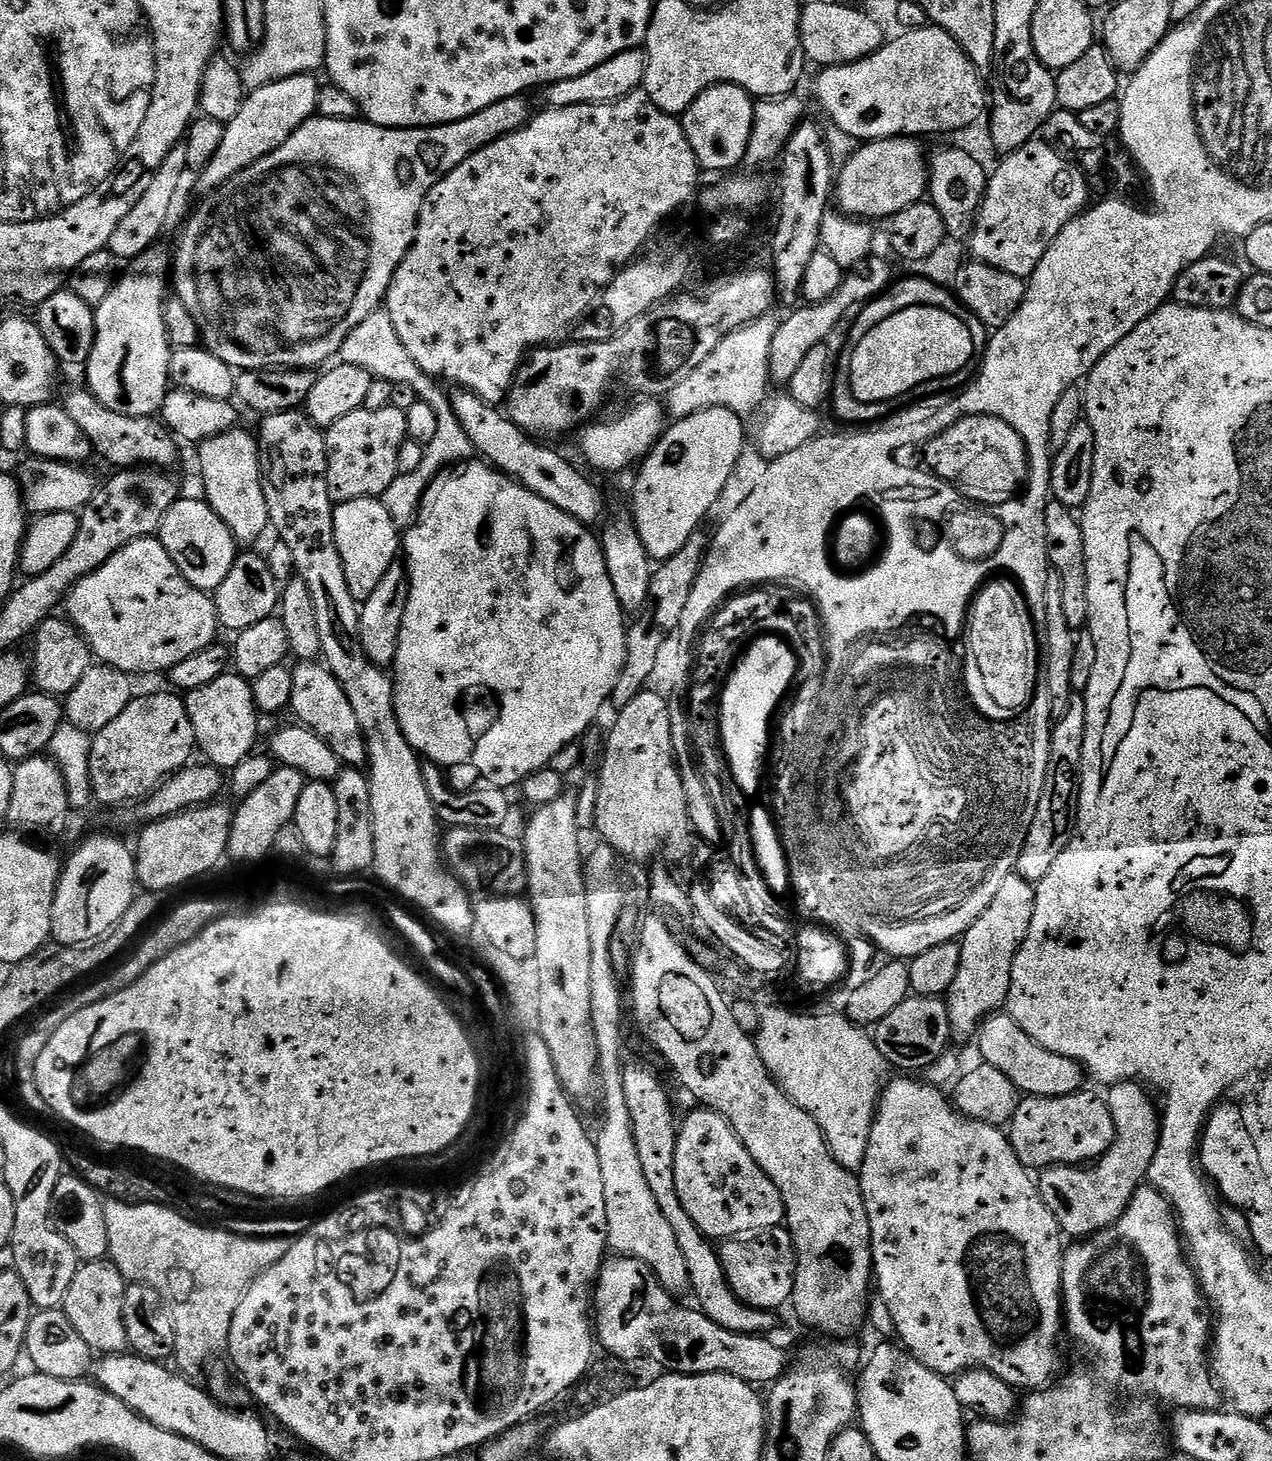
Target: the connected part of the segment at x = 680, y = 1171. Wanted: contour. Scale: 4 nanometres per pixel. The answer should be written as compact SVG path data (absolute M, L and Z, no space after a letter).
M711 1110L692 1112L683 1117L676 1134L674 1150L674 1186L686 1214L694 1218L694 1226L713 1242L727 1242L733 1238L748 1238L753 1234L767 1232L770 1228L781 1227L785 1223L784 1203L776 1184L754 1162L750 1150L738 1138L725 1116Z

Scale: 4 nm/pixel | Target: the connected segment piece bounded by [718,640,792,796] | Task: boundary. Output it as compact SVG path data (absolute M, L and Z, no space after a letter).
M764 640L764 644L756 644L756 648L752 648L752 656L740 664L736 680L726 680L719 693L719 739L722 741L722 752L724 750L728 755L728 764L732 767L737 786L748 796L754 795L760 788L764 760L769 755L764 749L764 724L768 724L768 712L772 712L772 704L780 700L780 692L784 692L788 676L792 676L792 656L788 656L788 648L784 648L784 644L776 644L776 640Z

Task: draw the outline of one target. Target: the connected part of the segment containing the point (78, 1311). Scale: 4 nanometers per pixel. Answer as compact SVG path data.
M108 1258L81 1263L78 1274L74 1274L74 1282L70 1282L62 1311L66 1318L70 1318L70 1326L82 1334L86 1346L90 1346L93 1353L119 1356L129 1351L124 1317L128 1285L129 1281L125 1280L118 1266Z

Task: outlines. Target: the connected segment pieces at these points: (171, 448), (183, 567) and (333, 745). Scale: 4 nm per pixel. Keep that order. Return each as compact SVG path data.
M84 386L66 393L64 400L62 399L62 406L66 414L70 414L70 419L82 426L82 434L86 434L86 438L92 443L93 453L97 457L109 460L114 466L113 469L151 466L168 470L176 460L177 441L159 419L118 414L102 406L102 402L98 402L98 398L94 398L94 394Z
M203 498L176 500L162 518L158 539L186 582L209 594L215 593L216 588L222 586L222 581L226 574L230 574L230 566L234 566L238 555L238 545L226 522L214 514L208 501Z
M300 662L292 668L294 694L290 712L297 716L299 723L309 728L334 754L338 754L341 765L363 769L368 759L368 748L364 744L364 732L358 724L358 714L346 698L346 690L334 678L334 674L320 662Z

